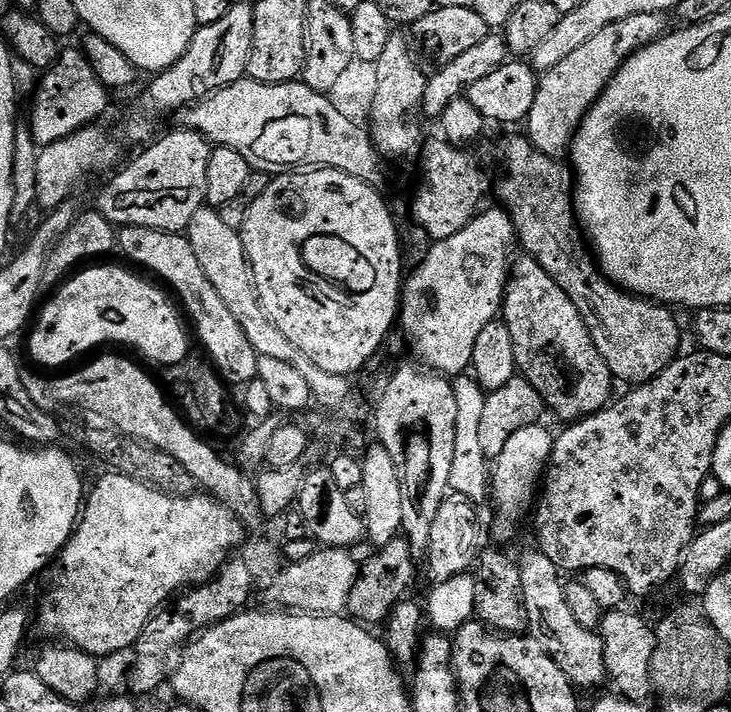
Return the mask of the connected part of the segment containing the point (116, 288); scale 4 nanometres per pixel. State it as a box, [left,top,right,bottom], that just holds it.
[28,266,190,370]

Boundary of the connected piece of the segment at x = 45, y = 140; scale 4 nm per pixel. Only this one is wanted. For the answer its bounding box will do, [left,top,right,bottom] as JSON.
[31,47,110,148]

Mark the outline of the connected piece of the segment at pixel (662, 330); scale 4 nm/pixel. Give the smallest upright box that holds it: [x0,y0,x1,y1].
[494,135,682,386]

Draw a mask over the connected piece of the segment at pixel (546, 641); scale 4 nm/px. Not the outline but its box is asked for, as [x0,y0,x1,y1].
[518,548,608,688]

